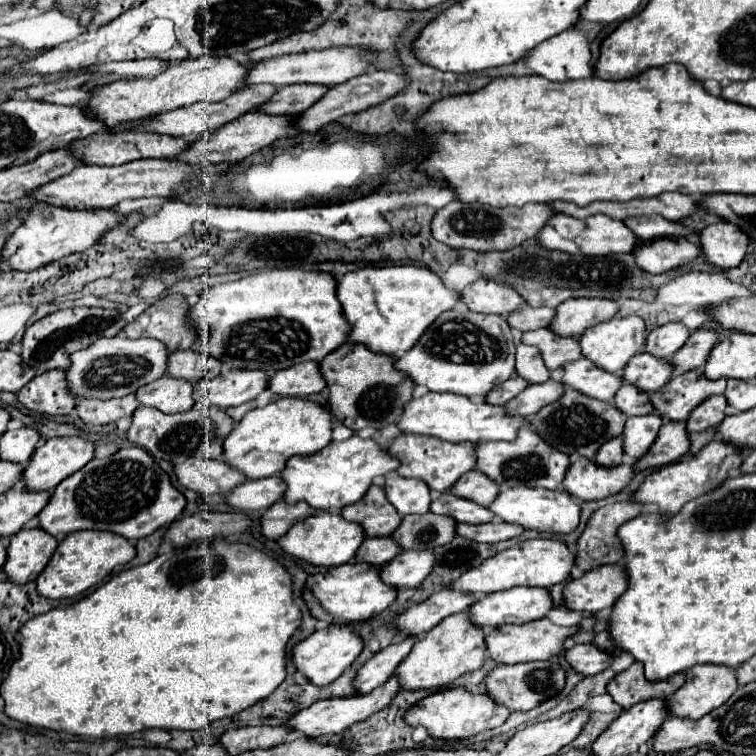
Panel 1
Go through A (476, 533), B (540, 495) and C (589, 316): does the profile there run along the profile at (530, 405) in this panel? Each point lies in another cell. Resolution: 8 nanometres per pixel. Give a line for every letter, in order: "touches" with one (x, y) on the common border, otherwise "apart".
A: apart
B: apart
C: apart

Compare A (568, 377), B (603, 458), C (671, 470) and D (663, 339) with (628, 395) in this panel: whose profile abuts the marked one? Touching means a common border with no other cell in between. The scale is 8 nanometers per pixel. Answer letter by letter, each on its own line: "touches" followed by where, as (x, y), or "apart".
A: touches (616, 391)
B: apart
C: apart
D: apart

